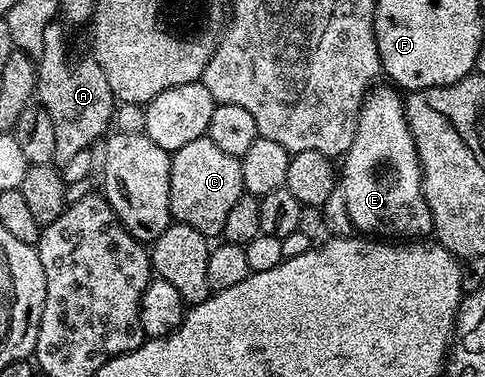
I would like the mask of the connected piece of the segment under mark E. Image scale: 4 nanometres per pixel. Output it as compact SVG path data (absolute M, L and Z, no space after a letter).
M376 86L364 97L354 138L342 157L338 191L344 196L353 229L368 238L412 242L432 232L430 210L420 185L420 163L404 117L404 101L395 87Z

